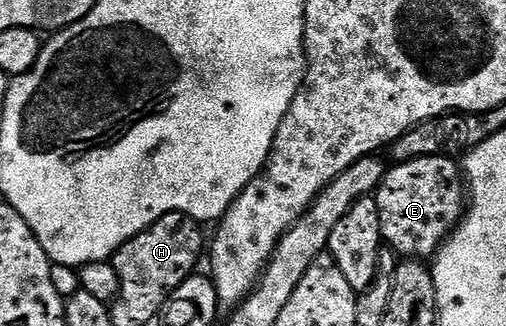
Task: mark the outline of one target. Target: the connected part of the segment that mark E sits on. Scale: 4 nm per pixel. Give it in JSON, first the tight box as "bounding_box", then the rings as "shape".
{"bounding_box":[374,156,466,259],"shape":[[[451,156],[419,157],[413,161],[393,164],[387,170],[382,183],[374,194],[378,203],[378,215],[382,219],[384,245],[404,259],[428,259],[444,244],[445,237],[460,224],[466,212],[466,186],[462,169]]]}

